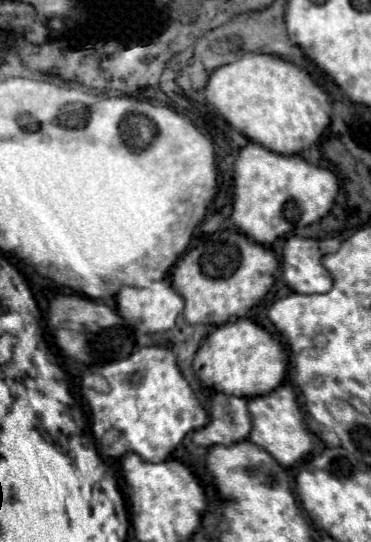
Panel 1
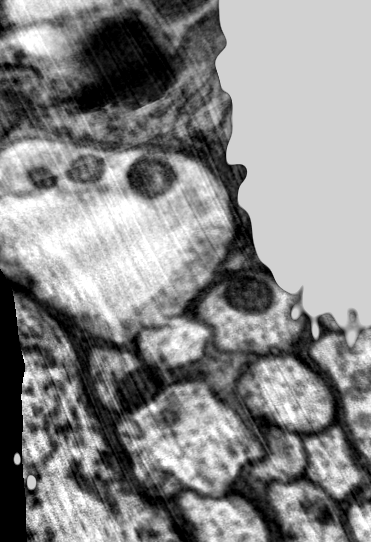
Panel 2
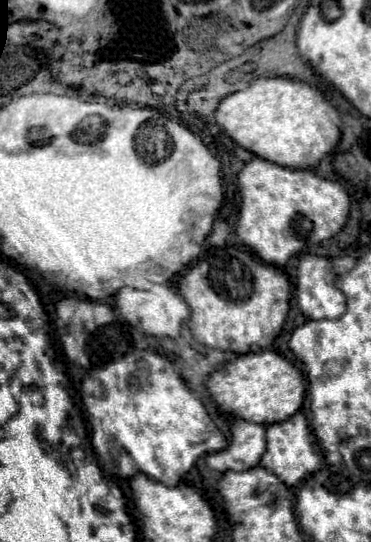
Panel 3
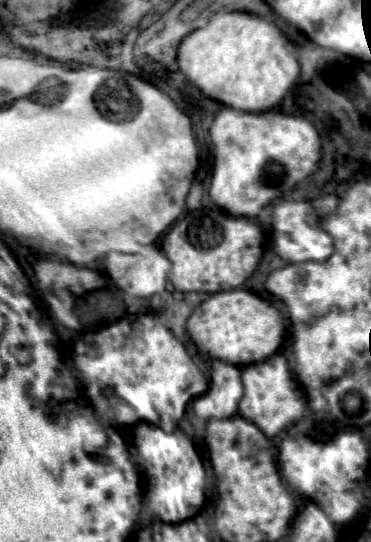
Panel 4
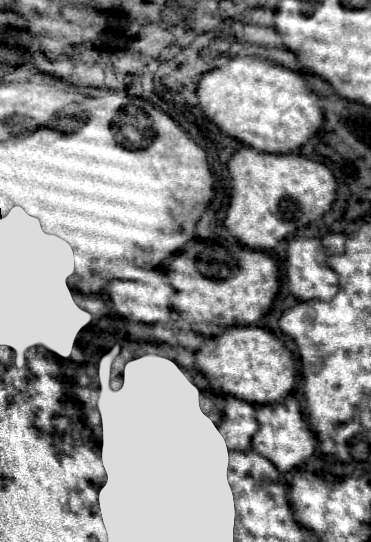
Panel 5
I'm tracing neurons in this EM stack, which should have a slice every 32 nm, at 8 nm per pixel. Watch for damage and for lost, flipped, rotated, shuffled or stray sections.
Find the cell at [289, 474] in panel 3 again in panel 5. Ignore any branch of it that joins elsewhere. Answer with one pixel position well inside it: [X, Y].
[284, 437]

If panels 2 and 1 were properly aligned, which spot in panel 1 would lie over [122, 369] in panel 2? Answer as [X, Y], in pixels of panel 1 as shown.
[96, 322]

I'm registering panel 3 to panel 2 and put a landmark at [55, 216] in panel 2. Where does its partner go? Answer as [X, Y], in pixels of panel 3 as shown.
[42, 177]

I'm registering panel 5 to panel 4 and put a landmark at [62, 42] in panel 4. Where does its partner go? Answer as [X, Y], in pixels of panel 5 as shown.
[83, 69]

